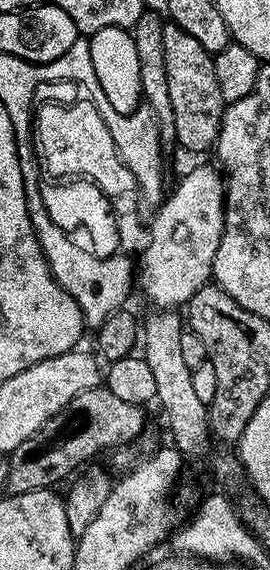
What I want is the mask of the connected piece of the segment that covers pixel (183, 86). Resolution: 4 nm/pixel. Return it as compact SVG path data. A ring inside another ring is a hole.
M168 22L162 30L162 55L166 58L166 83L170 86L170 106L174 110L174 130L176 144L188 152L204 152L215 149L216 139L220 133L220 123L226 107L222 90L218 90L218 78L214 74L213 53L200 45L191 34L186 34L182 26Z

